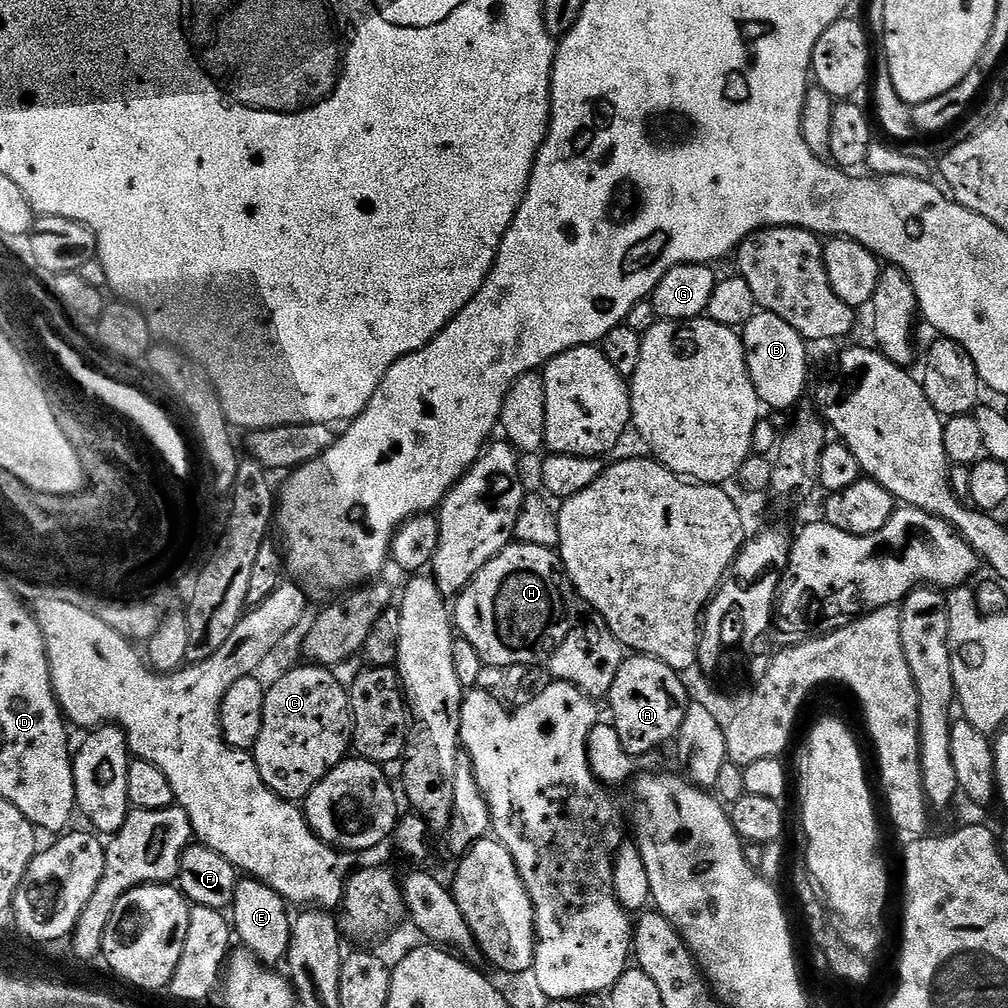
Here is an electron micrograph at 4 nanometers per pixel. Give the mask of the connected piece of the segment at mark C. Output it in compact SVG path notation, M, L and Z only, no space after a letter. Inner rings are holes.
M324 666L292 668L264 693L262 734L254 749L262 782L275 796L303 801L349 755L352 748L352 701L335 671Z

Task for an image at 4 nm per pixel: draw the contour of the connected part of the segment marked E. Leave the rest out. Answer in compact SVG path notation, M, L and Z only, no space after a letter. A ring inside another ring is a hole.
M240 878L236 881L234 902L230 909L230 920L234 925L235 935L245 949L266 965L276 966L288 955L288 947L291 944L291 932L293 917L288 916L290 905L288 901L278 894L266 882L251 878Z

